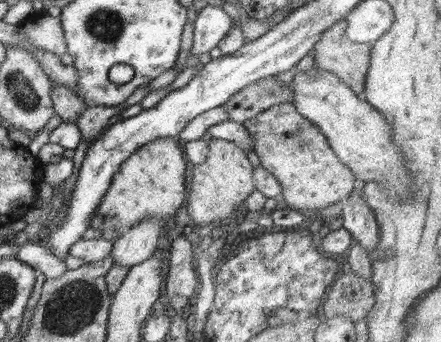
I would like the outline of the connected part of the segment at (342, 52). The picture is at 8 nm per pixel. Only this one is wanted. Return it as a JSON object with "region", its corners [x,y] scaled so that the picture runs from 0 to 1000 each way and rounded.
{"region":[[[782,53],[760,67],[730,99],[703,158],[710,155],[719,196],[755,213],[821,284],[839,196],[841,137],[794,120],[785,108],[787,73]]]}

